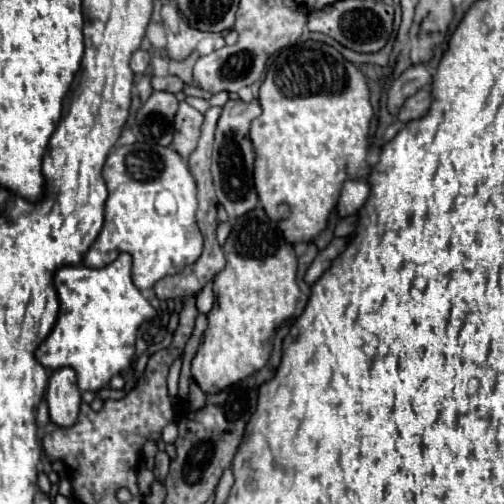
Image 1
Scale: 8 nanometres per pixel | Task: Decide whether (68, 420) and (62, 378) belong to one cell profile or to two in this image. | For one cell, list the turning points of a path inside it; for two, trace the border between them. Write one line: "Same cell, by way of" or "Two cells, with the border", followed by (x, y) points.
Same cell, by way of (64, 417)

